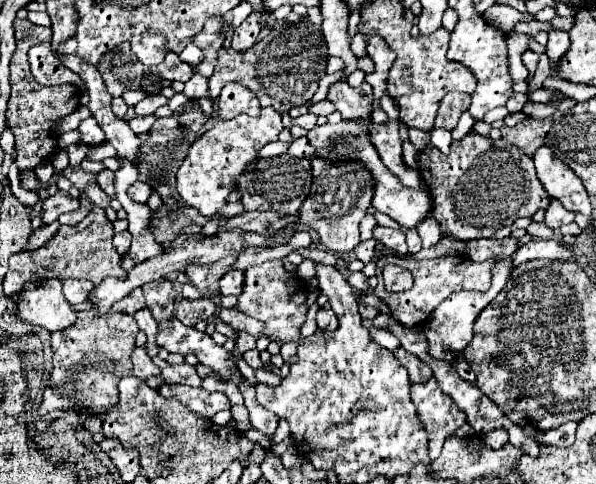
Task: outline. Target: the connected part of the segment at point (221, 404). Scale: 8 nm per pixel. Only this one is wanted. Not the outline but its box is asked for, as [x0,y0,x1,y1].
[157,384,231,420]

